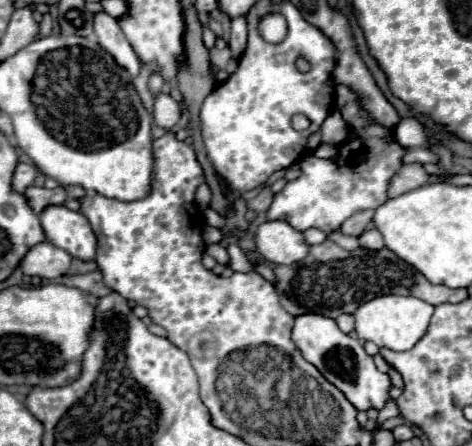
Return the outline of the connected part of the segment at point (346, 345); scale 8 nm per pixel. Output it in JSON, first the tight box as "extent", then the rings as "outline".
{"extent":[291,315,391,409],"outline":[[[319,315],[297,317],[291,339],[297,345],[297,349],[303,353],[303,357],[309,363],[313,363],[329,383],[341,389],[343,395],[357,409],[369,409],[369,407],[381,409],[389,399],[389,387],[391,387],[389,377],[377,371],[373,357],[365,353],[363,343],[357,337],[343,333],[337,327],[337,323],[331,321],[329,317],[319,317]]]}

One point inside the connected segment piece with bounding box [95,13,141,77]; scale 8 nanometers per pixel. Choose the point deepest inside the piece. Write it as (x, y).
(107, 30)

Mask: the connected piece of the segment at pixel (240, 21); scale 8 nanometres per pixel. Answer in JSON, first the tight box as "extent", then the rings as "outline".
{"extent":[231,17,247,59],"outline":[[[237,17],[231,21],[231,53],[235,59],[243,53],[247,43],[247,23],[243,17]]]}

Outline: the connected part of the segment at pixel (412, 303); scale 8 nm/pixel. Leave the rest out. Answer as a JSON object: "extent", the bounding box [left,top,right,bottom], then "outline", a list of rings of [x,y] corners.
{"extent":[355,295,433,351],"outline":[[[383,295],[363,303],[355,311],[355,333],[363,341],[373,341],[377,347],[387,347],[391,351],[409,351],[429,327],[433,307],[417,297],[397,297]]]}

